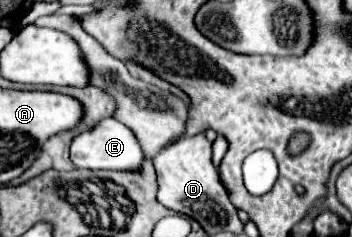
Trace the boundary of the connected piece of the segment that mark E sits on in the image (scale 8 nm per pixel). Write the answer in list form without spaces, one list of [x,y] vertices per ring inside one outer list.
[[[101,119],[91,129],[81,131],[77,137],[73,137],[71,147],[71,161],[75,167],[81,169],[111,169],[111,171],[137,171],[143,163],[143,151],[139,147],[139,141],[131,133],[129,127],[115,119]]]

